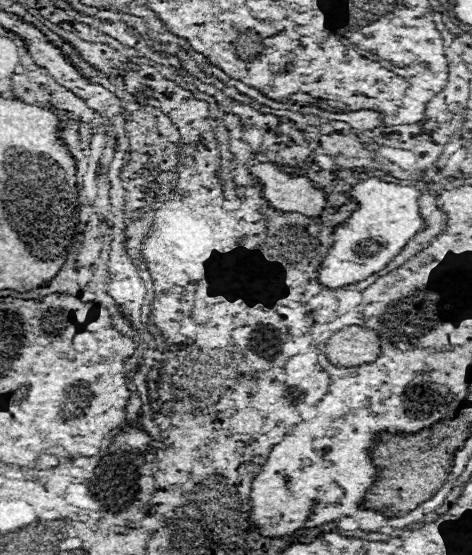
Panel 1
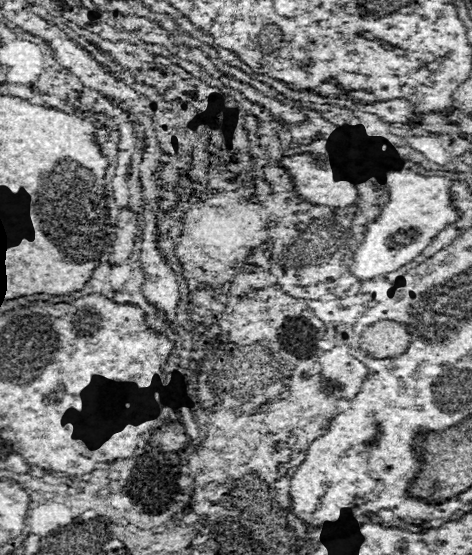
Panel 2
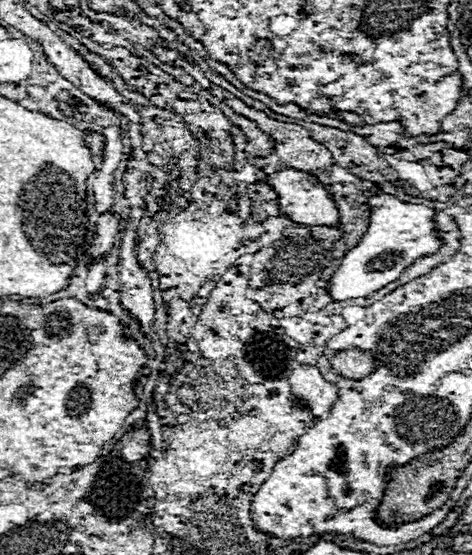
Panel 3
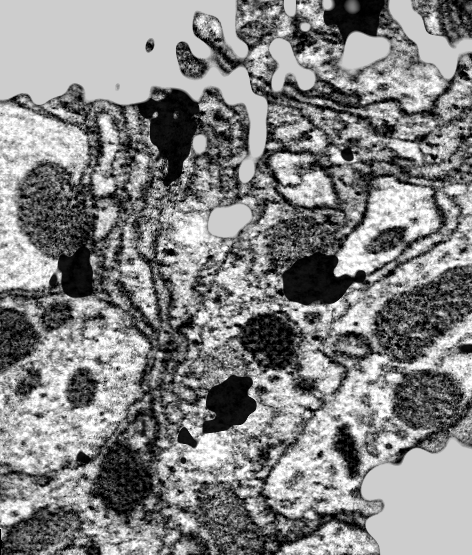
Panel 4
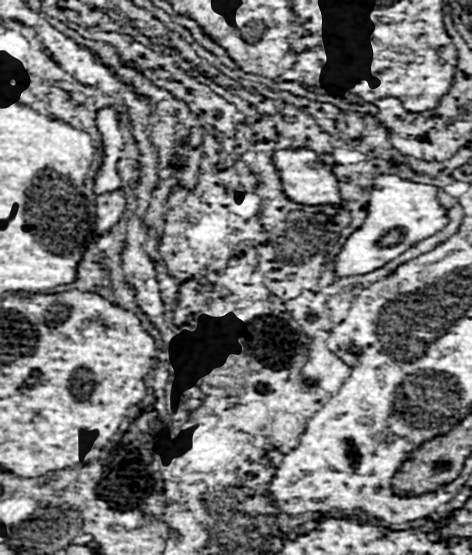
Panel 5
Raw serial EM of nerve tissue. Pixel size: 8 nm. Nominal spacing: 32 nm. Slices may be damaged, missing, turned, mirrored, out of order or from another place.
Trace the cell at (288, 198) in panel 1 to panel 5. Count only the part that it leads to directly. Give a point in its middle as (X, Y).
(306, 180)

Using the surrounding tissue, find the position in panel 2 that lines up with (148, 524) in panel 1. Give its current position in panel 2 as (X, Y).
(186, 524)

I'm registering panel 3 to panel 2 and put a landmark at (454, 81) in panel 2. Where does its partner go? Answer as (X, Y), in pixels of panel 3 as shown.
(440, 110)

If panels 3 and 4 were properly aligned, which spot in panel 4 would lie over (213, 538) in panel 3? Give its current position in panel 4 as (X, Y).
(220, 526)

